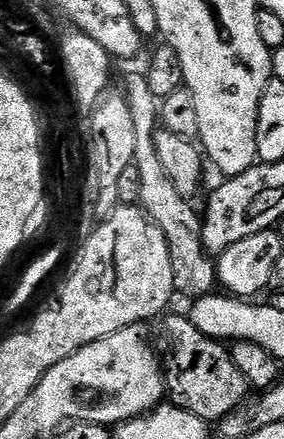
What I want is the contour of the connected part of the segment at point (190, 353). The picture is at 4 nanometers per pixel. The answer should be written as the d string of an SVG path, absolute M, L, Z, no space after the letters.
M186 314L170 315L166 316L167 339L171 342L171 352L165 355L166 398L174 406L192 411L202 419L224 419L248 398L249 388L245 377L241 377L241 369L233 365L230 350L218 339L210 339L198 332Z

